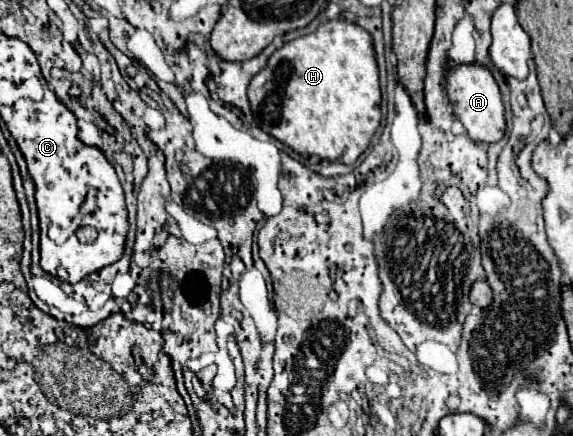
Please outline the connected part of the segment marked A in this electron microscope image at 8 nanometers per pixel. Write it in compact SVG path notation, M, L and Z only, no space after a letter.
M462 63L462 65L450 65L444 73L444 89L450 99L450 105L454 109L454 117L462 121L466 131L474 141L480 143L494 143L500 141L504 135L504 105L500 97L500 89L492 77L492 73L480 65L480 63Z

